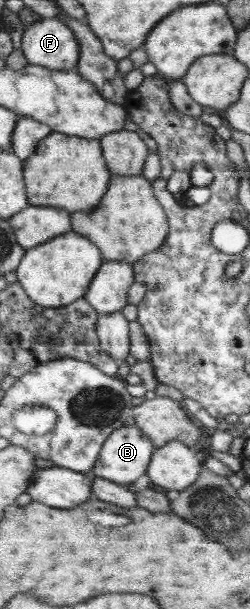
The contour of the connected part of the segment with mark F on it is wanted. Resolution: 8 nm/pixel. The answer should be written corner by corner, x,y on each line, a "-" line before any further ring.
42,18
25,33
23,47
29,64
52,70
76,70
81,48
73,28
59,18

